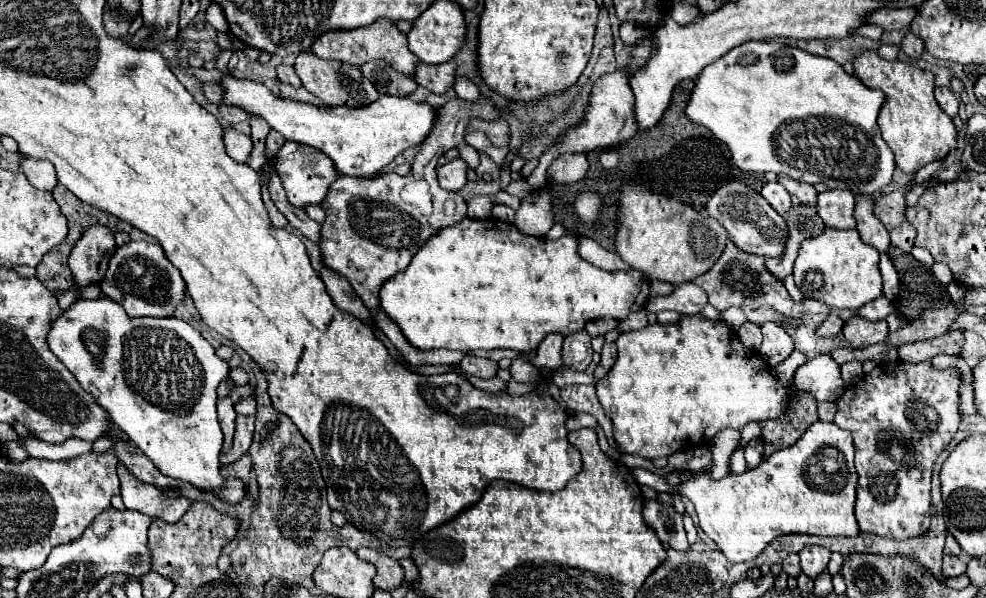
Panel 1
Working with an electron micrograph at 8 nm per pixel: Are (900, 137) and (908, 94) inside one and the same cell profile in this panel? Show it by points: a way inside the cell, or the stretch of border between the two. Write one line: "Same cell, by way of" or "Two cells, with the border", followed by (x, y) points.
Same cell, by way of (898, 114)

